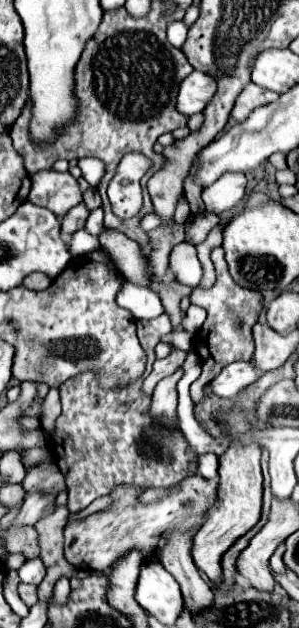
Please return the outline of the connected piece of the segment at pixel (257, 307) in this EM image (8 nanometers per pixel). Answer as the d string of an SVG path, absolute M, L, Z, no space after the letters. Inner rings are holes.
M215 247L211 249L211 261L215 265L217 271L217 281L211 289L203 291L203 289L193 289L191 293L191 303L199 305L207 311L207 319L199 331L199 343L195 343L197 353L203 361L203 373L201 377L191 385L191 397L195 403L201 403L203 399L203 391L207 387L207 383L225 367L225 363L233 363L233 361L249 361L251 359L251 351L253 351L253 343L251 343L251 329L259 319L259 313L263 309L263 295L259 291L253 289L245 289L241 285L237 285L229 271L227 271L227 263L223 259L223 249Z

